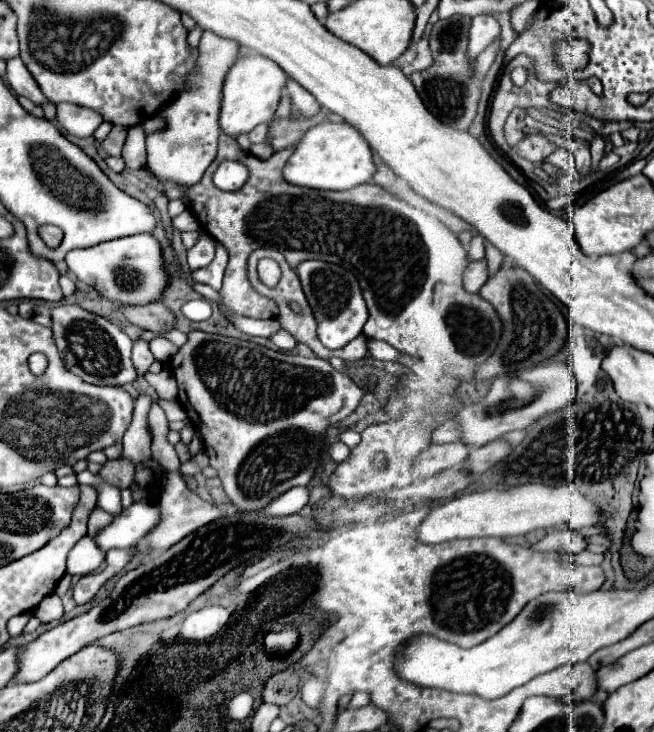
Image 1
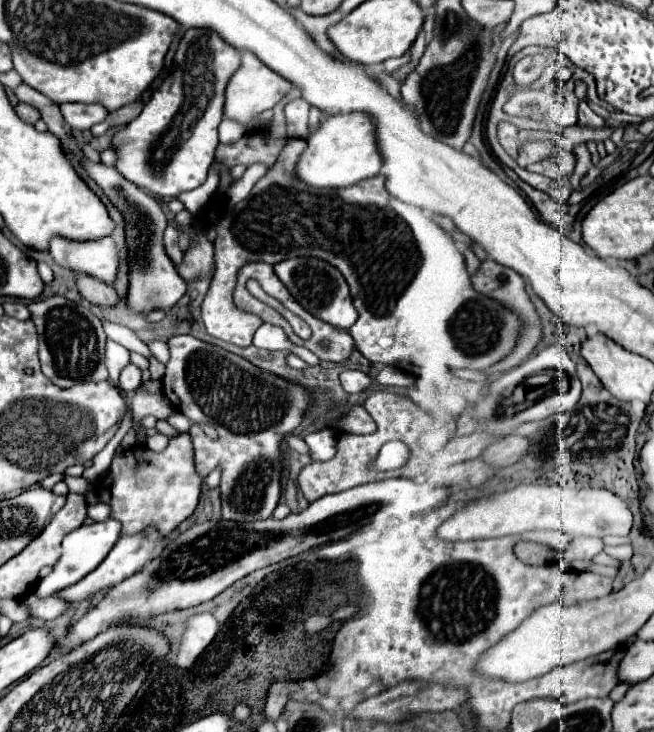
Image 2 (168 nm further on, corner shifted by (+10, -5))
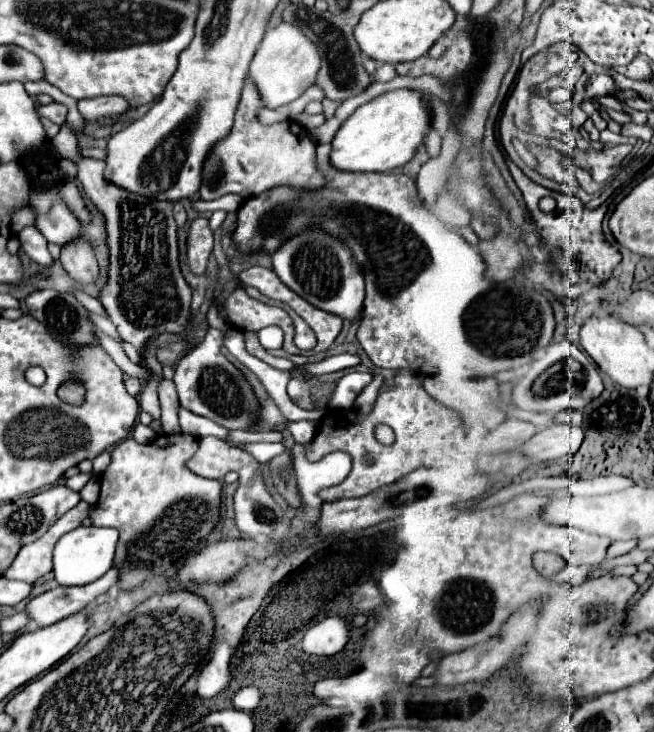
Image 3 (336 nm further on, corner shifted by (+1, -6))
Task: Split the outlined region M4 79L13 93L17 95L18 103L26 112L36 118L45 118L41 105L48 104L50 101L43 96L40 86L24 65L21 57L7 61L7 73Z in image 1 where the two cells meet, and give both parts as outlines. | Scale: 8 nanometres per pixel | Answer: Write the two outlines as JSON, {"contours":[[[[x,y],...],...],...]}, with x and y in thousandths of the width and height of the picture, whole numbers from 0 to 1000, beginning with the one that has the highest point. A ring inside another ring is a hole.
{"contours":[[[[32,78],[11,83],[11,100],[6,108],[23,130],[38,131],[52,142],[69,143],[76,139],[66,131],[61,117],[37,89]]],[[[26,131],[28,141],[32,142],[34,148],[54,158],[55,161],[69,161],[69,153],[63,148],[63,143],[52,142],[44,134],[38,134],[38,131]]]]}

